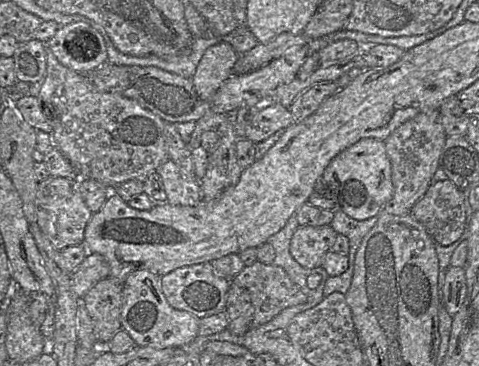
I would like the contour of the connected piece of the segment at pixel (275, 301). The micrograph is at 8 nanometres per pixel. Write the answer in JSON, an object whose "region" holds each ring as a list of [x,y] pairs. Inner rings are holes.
{"region":[[[258,260],[251,265],[245,266],[230,280],[231,284],[246,289],[250,294],[254,307],[250,329],[268,323],[285,308],[305,303],[308,299],[308,296],[291,280],[283,268],[274,264],[264,264]]]}

